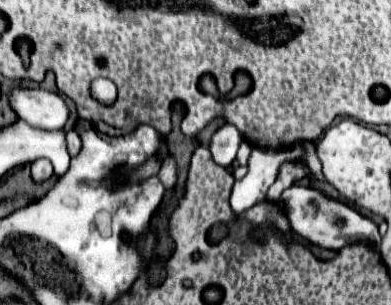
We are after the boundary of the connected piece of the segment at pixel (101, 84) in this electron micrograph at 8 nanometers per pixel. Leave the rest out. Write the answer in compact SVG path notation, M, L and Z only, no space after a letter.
M95 79L93 91L95 91L95 97L105 105L111 105L117 97L117 89L109 79Z

